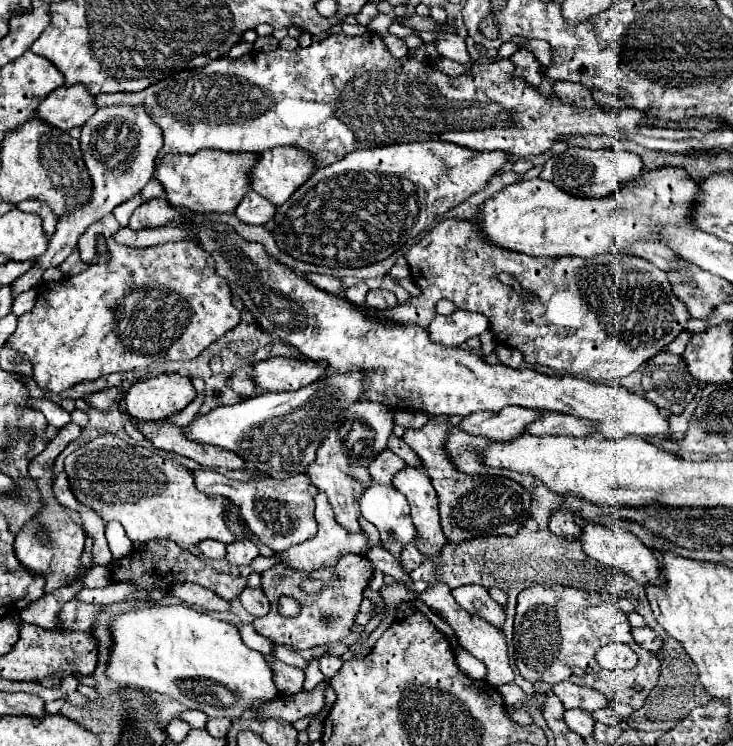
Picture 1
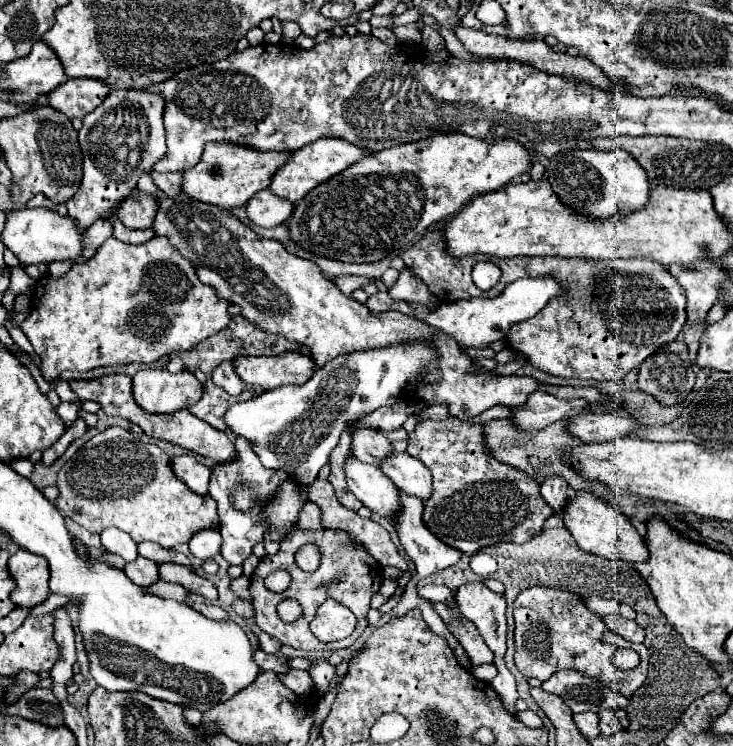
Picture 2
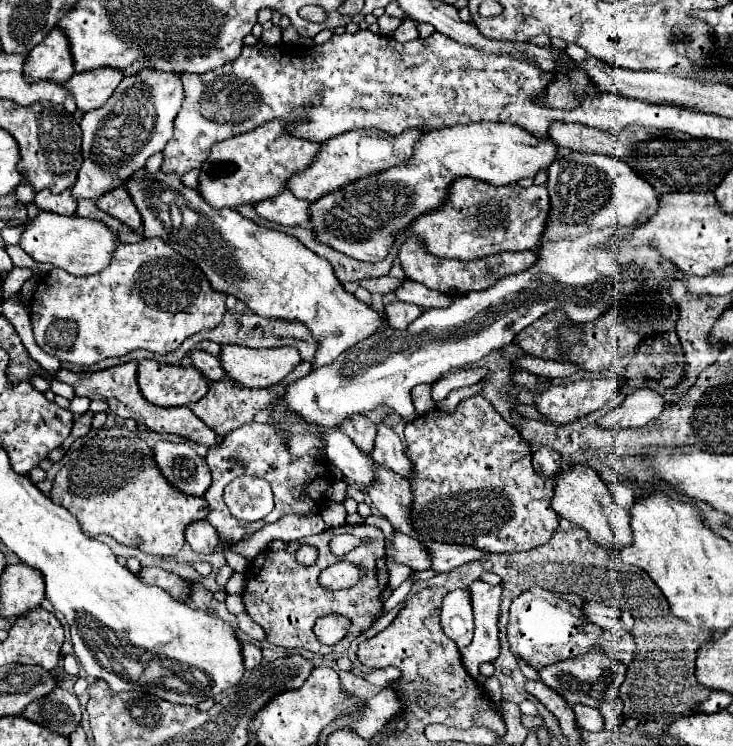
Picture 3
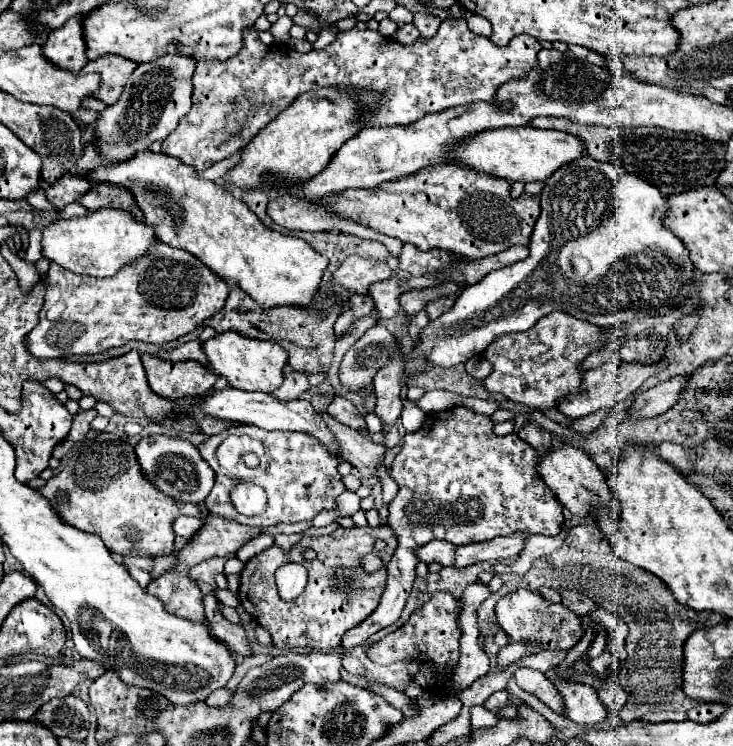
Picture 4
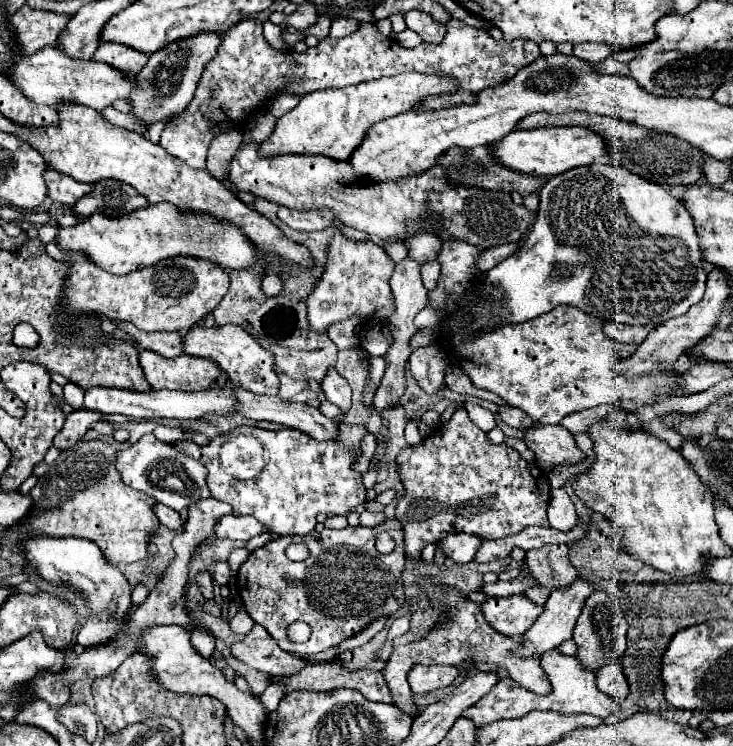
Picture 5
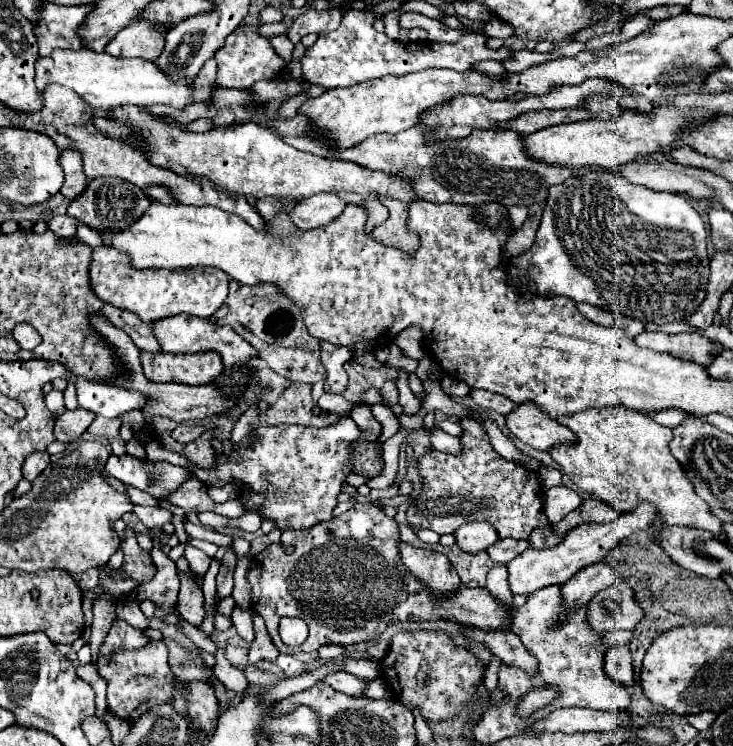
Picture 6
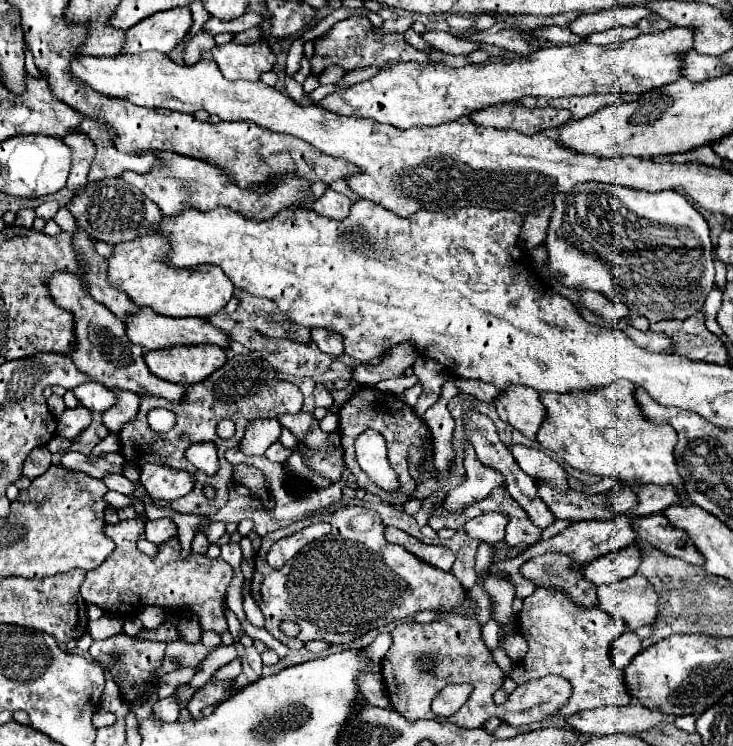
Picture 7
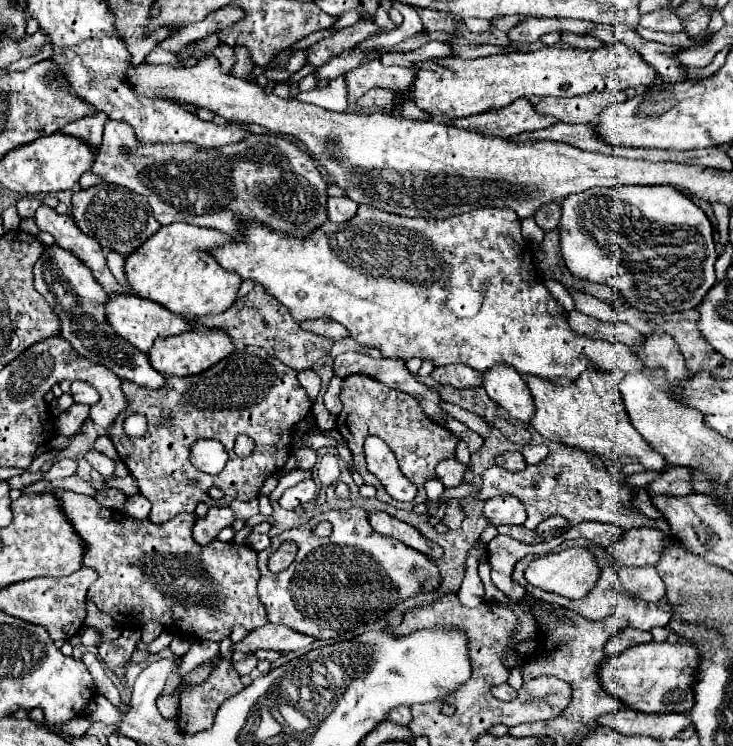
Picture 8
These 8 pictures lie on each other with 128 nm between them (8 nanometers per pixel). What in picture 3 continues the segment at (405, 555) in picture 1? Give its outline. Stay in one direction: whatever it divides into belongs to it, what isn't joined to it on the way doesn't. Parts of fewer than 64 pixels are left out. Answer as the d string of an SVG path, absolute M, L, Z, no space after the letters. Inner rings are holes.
M374 460L372 464L378 474L376 484L372 484L372 488L368 490L374 506L380 510L384 518L392 522L392 526L398 532L418 538L410 526L410 506L412 506L410 482L404 480L402 476L396 476L396 472L388 472L388 468L380 468L380 464L376 464ZM422 540L428 552L432 554L432 570L436 572L448 572L456 566L482 560L486 552L480 552L480 548L472 548L466 544L438 544L432 540Z

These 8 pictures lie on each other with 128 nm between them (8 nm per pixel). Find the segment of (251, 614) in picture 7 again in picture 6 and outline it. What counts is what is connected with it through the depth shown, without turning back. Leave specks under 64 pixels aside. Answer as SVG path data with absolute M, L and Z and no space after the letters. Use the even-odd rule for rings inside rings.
M252 610L252 619L254 632L256 632L256 640L254 640L252 646L250 646L248 660L250 660L250 662L260 662L260 660L274 662L276 656L278 656L278 650L276 650L276 646L272 644L270 634L266 632L264 618L262 618L256 611Z

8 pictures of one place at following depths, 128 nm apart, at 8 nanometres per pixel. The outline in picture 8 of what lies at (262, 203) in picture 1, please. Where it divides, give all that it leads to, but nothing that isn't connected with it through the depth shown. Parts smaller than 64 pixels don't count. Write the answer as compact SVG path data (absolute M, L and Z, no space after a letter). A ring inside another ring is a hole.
M330 198L328 200L328 218L330 222L346 222L350 220L352 216L356 216L356 210L358 210L358 204L350 198Z

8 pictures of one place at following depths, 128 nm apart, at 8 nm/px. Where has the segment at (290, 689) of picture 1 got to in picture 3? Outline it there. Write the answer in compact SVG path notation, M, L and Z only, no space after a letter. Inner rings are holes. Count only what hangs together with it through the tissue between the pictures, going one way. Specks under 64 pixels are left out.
M240 638L242 644L242 658L244 658L244 666L246 668L256 668L262 662L262 652L258 646L254 646L252 642L246 642Z

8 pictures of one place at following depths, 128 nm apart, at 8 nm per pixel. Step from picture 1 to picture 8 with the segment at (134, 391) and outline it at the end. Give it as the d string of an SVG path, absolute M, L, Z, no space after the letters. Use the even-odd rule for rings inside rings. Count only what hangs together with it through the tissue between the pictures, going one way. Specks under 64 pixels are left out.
M220 328L188 330L188 332L182 332L176 336L156 340L154 348L148 352L148 358L150 358L152 368L164 376L190 376L190 374L198 374L198 372L214 366L216 362L226 358L232 350L234 350L232 338L228 336L228 332L220 332Z

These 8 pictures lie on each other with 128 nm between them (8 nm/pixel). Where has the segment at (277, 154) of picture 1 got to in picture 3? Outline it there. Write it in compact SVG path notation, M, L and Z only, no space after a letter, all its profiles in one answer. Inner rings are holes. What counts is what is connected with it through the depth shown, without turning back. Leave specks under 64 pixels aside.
M420 128L402 132L400 136L392 136L392 134L382 132L382 130L344 132L340 136L326 140L322 144L322 150L318 152L316 160L304 172L298 172L288 180L288 188L300 200L308 200L308 202L320 200L320 196L326 196L328 192L334 192L336 188L344 188L344 184L348 184L352 180L386 172L388 168L394 168L396 164L410 160L416 142L424 134L426 132L420 132Z

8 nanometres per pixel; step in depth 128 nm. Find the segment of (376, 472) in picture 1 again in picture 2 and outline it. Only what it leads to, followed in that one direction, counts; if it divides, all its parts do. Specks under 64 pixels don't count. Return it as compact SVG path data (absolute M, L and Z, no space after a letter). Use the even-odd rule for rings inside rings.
M358 428L352 432L352 452L372 466L380 466L380 460L394 452L390 442L382 432L372 432L372 428Z

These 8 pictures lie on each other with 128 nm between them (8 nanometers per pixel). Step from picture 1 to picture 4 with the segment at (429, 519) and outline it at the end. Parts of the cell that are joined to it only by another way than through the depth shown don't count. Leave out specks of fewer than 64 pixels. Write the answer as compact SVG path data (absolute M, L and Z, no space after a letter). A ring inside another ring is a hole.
M392 348L392 360L388 360L388 364L374 378L374 392L378 398L374 414L384 424L390 426L384 442L384 446L388 448L400 442L398 432L394 428L394 422L400 418L400 412L404 408L400 400L400 390L404 386L404 380L400 380L400 376L404 376L404 364L400 364L400 356L396 356L396 348Z

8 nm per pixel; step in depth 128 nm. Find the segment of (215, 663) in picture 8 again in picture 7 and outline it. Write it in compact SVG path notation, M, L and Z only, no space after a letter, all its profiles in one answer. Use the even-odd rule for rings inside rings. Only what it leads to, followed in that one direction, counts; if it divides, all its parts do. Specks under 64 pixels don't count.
M212 678L208 680L206 686L198 688L196 694L188 700L186 708L192 714L194 720L202 720L202 710L208 706L218 706L220 702L224 702L226 698L230 698L234 694L234 682L232 680L218 680Z

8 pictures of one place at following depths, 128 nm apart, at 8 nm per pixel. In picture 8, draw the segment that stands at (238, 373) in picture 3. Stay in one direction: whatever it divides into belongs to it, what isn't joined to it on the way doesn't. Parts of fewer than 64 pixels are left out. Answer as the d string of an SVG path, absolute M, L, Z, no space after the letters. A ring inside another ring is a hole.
M124 294L124 296L108 296L108 300L104 302L104 310L106 310L106 320L108 324L116 330L116 334L120 334L120 338L128 340L130 344L134 344L140 352L148 352L154 344L156 338L162 336L174 336L174 334L182 334L190 328L190 322L182 316L176 316L172 312L168 312L166 308L160 308L156 302L152 300L144 300L142 296L136 294Z

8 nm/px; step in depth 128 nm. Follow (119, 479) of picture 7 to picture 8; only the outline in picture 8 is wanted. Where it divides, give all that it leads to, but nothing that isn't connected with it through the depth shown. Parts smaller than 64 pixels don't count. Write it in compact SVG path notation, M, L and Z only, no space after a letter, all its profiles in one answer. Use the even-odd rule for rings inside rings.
M90 450L90 452L86 454L86 460L88 460L88 464L90 464L94 470L98 470L98 472L104 476L104 480L110 478L110 476L114 476L114 460L110 460L108 456L100 454L98 450Z

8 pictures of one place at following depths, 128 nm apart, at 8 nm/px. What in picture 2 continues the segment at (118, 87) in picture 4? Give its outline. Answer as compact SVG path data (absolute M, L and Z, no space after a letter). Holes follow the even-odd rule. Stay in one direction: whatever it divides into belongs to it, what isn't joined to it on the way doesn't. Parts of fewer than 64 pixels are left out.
M68 80L50 92L50 106L68 118L84 118L104 102L112 88L100 80Z

